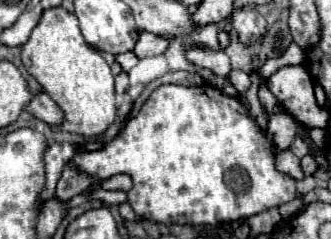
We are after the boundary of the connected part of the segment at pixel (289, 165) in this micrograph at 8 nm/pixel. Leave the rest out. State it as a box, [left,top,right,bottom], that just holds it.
[276,151,304,181]

